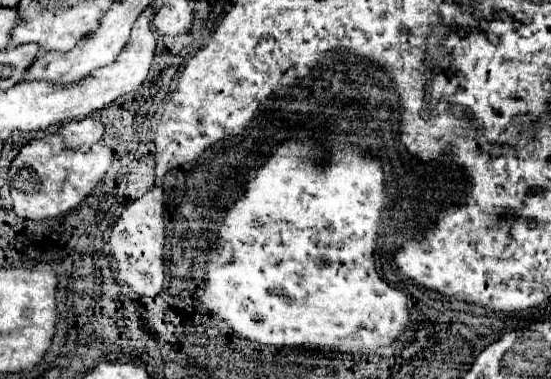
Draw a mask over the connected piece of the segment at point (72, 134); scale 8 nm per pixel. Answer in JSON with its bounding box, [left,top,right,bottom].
[58,117,104,151]

